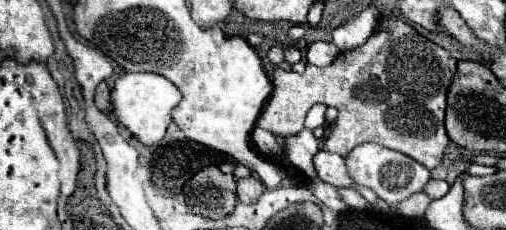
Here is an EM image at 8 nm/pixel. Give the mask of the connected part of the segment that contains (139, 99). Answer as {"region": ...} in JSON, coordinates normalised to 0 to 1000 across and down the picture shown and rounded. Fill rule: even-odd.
{"region":[[[245,317],[229,343],[217,430],[225,448],[225,509],[241,535],[281,630],[308,630],[320,613],[328,552],[340,535],[336,483],[356,448],[356,396],[320,326],[308,317]]]}

